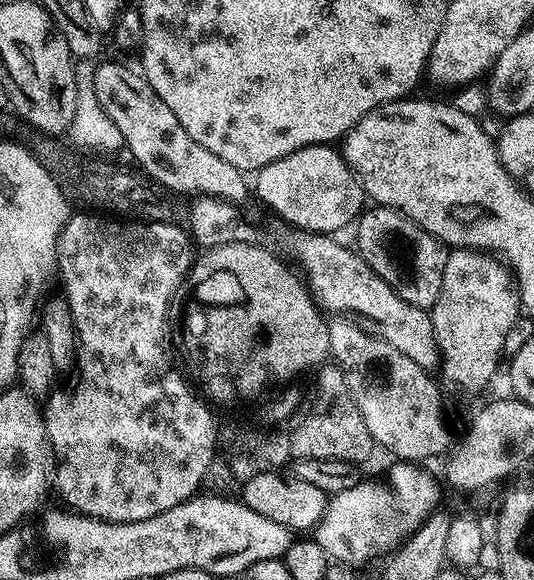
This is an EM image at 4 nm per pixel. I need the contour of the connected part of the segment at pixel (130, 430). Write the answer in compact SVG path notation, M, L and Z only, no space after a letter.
M77 210L66 220L61 237L57 240L57 272L61 276L62 286L65 287L63 295L69 301L71 318L77 331L76 371L81 372L81 381L78 382L71 400L57 390L43 404L45 429L49 435L49 444L53 447L55 461L55 492L69 503L66 505L72 511L82 516L92 516L95 520L108 520L110 524L130 524L155 518L155 514L163 514L163 510L171 510L171 506L179 506L185 500L193 499L202 487L204 471L215 458L215 449L210 445L214 413L194 403L186 391L182 373L176 367L173 369L173 364L169 361L171 332L167 324L165 328L165 319L170 319L171 301L181 287L181 281L188 276L195 259L195 244L190 233L182 225L181 229L179 225L171 223L134 222L128 218L110 218L105 214Z

